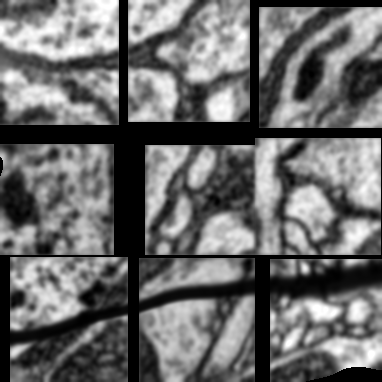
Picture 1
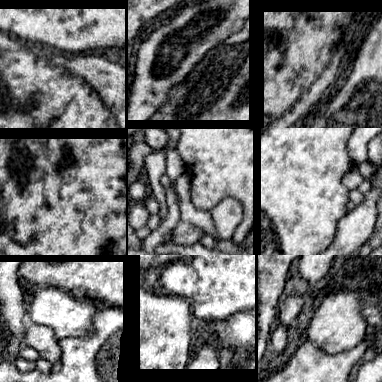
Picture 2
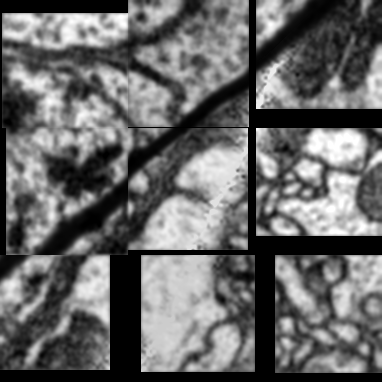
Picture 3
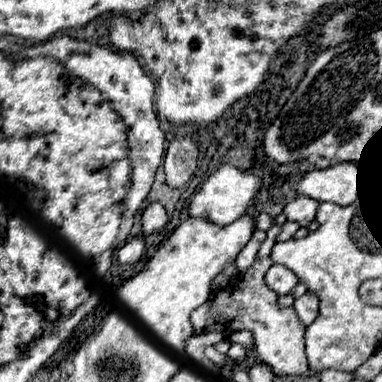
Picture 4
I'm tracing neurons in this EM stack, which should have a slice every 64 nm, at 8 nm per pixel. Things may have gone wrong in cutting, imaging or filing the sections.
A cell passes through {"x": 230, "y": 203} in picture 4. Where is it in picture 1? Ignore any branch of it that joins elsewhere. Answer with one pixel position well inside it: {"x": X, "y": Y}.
{"x": 225, "y": 237}

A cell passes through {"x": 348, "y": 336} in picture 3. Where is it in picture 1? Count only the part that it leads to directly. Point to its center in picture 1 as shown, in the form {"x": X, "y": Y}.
{"x": 313, "y": 336}

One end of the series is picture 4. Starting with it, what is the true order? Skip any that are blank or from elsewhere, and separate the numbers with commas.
4, 3, 2, 1

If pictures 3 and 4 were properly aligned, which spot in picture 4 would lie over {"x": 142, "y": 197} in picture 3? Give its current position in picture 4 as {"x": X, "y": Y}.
{"x": 155, "y": 228}

